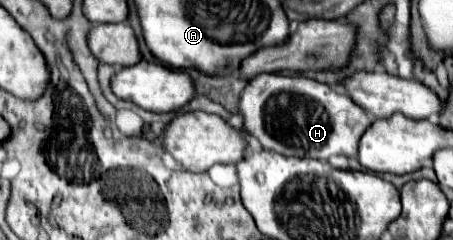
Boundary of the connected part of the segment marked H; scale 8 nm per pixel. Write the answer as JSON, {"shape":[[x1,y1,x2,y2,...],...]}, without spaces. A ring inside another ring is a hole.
{"shape":[[263,73,245,87,239,111,245,117,245,129,257,137,263,149,285,157,309,157,327,161,331,155,357,157,359,137,371,125,367,113,347,95,335,93,329,85,303,75,285,77]]}

